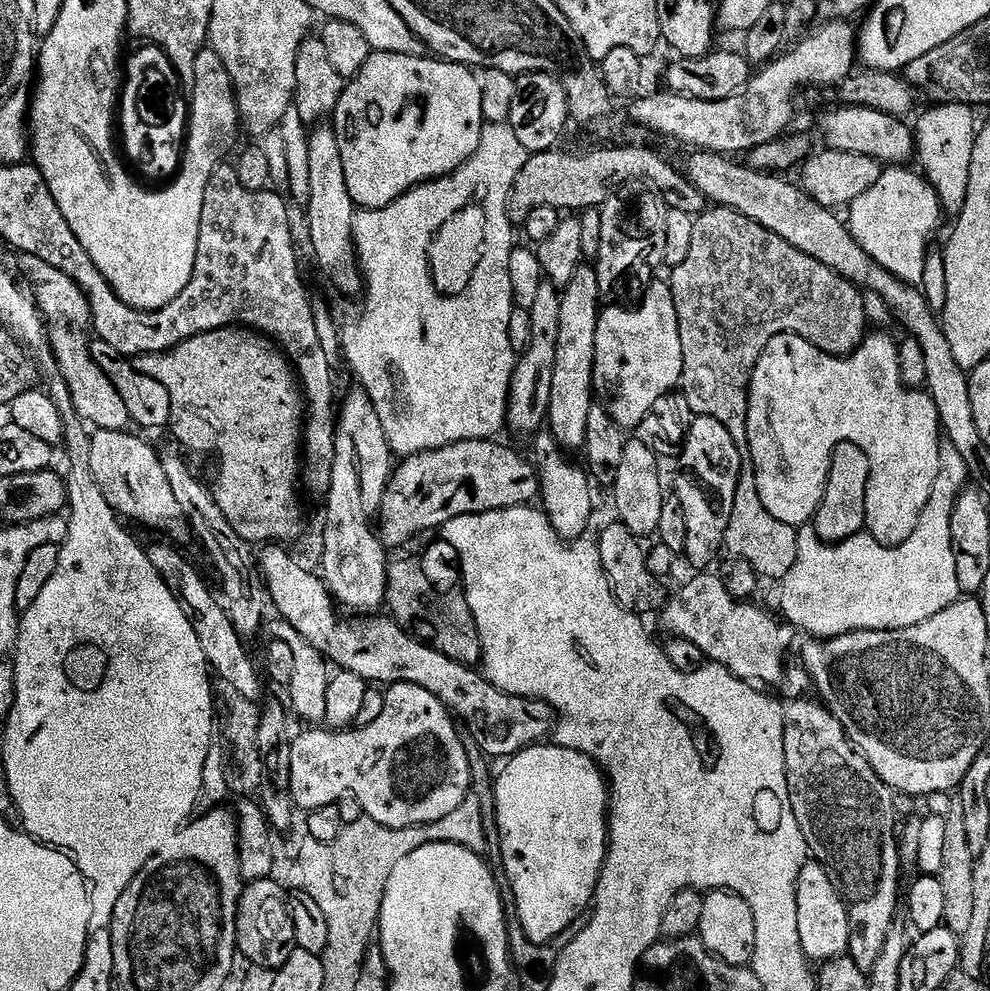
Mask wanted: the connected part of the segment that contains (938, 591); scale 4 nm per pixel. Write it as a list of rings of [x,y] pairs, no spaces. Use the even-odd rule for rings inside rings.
[[[949,442],[941,443],[938,478],[930,502],[926,502],[926,510],[918,522],[918,530],[914,530],[906,542],[893,548],[882,546],[870,534],[861,534],[840,544],[827,544],[818,538],[815,527],[801,527],[796,533],[798,562],[794,562],[794,570],[790,570],[782,581],[780,608],[784,611],[783,619],[799,633],[805,632],[805,637],[826,641],[851,632],[893,632],[918,626],[918,622],[926,622],[926,618],[934,618],[934,614],[956,603],[962,593],[955,570],[950,518],[957,498],[969,487],[968,480],[970,473],[958,450]]]

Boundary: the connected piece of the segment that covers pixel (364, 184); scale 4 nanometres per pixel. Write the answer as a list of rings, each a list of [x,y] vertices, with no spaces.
[[[373,52],[372,56],[362,66],[358,75],[351,77],[345,83],[344,93],[338,102],[334,113],[334,127],[338,134],[338,146],[342,149],[342,167],[346,169],[346,190],[350,190],[350,198],[356,203],[357,209],[384,208],[392,204],[400,196],[405,196],[413,188],[419,188],[430,180],[437,180],[439,176],[448,176],[454,170],[458,170],[478,150],[482,130],[485,126],[482,114],[482,86],[480,77],[469,65],[451,64],[449,60],[429,58],[423,56],[407,56],[406,54],[390,54],[389,52]]]

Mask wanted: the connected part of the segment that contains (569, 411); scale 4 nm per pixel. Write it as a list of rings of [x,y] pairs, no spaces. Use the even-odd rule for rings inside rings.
[[[582,266],[570,286],[560,294],[562,311],[558,325],[558,350],[554,350],[554,378],[550,382],[550,406],[546,426],[565,450],[583,449],[586,442],[586,422],[594,407],[594,350],[598,338],[598,318],[602,301],[595,267]]]

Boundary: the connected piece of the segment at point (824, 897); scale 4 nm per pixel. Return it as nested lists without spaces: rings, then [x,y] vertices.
[[[809,862],[802,866],[796,883],[798,898],[798,938],[802,938],[802,950],[809,961],[823,962],[847,953],[850,942],[850,918],[844,897],[834,886],[830,874],[822,865]]]

